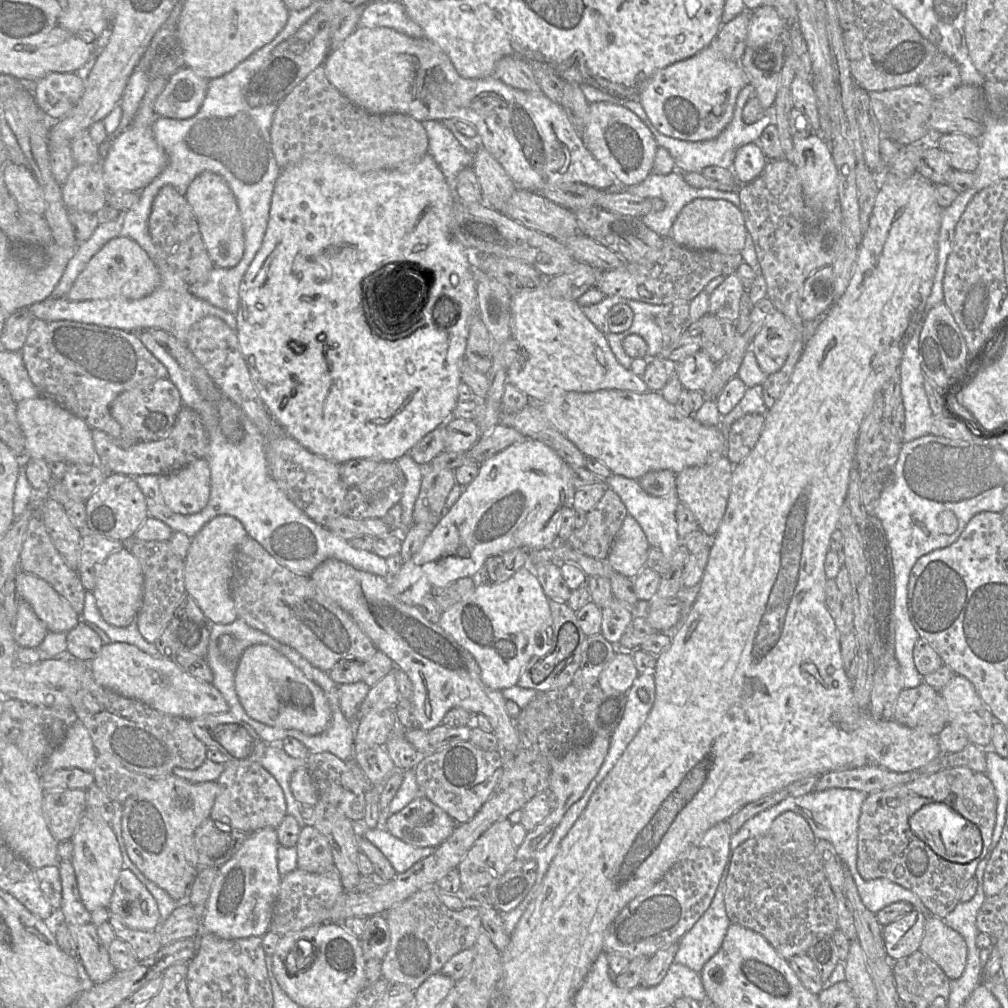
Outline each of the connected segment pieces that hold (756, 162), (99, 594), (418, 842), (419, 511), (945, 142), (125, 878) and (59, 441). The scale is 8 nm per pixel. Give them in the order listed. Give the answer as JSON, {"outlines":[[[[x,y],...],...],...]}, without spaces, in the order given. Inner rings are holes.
{"outlines":[[[[748,143],[738,148],[732,166],[738,184],[748,184],[756,179],[767,162],[757,143]]],[[[129,547],[111,553],[100,566],[94,587],[96,605],[103,619],[116,627],[126,627],[136,619],[142,604],[144,576],[137,557]]],[[[423,795],[397,813],[390,814],[384,827],[395,837],[415,847],[438,847],[457,823]]],[[[422,466],[423,477],[413,509],[413,524],[437,525],[444,514],[446,499],[456,484],[455,470]]],[[[944,134],[938,139],[938,148],[943,151],[954,171],[975,172],[979,164],[979,147],[976,140],[962,134]]],[[[122,869],[115,884],[108,910],[126,927],[157,931],[162,919],[156,899],[129,869]]],[[[43,394],[17,403],[17,419],[25,437],[26,452],[31,458],[64,459],[69,464],[99,465],[92,429],[80,417]]]]}

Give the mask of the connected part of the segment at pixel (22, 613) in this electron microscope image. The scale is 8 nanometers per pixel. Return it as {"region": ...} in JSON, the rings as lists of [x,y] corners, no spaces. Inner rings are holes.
{"region":[[[22,600],[14,620],[14,638],[18,648],[38,648],[47,633],[45,624],[37,617],[30,604]]]}

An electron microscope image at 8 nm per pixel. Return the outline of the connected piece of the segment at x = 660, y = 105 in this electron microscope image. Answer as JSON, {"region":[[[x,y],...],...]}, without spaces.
{"region":[[[712,45],[691,58],[652,75],[638,100],[654,127],[663,135],[684,141],[717,137],[733,117],[737,96],[748,83],[739,62],[724,58]]]}

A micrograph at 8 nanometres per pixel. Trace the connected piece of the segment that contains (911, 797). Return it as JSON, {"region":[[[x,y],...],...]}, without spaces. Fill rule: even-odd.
{"region":[[[960,766],[943,769],[936,773],[921,776],[909,783],[868,794],[862,804],[858,827],[857,869],[865,880],[885,878],[916,894],[931,916],[941,919],[950,913],[960,902],[967,882],[975,876],[978,864],[985,858],[992,841],[997,815],[997,797],[991,780],[985,773],[975,772]],[[931,803],[945,804],[972,822],[980,830],[983,846],[980,855],[966,864],[948,861],[937,855],[926,843],[911,830],[909,818],[920,808]]]}

